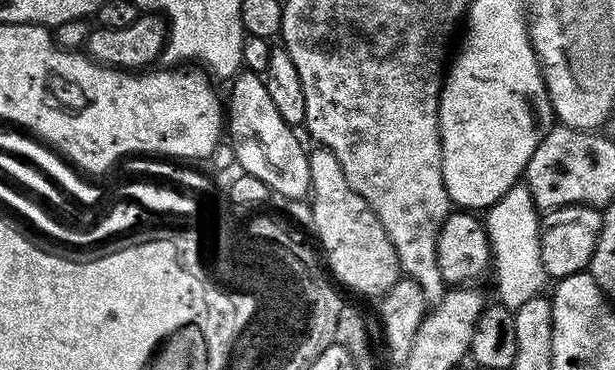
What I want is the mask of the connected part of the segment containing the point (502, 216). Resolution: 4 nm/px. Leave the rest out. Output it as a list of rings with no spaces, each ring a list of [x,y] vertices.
[[[525,182],[515,183],[512,189],[508,189],[508,193],[504,193],[504,197],[490,206],[484,215],[484,226],[490,242],[497,302],[513,312],[520,309],[524,301],[532,301],[532,297],[543,294],[548,287],[544,261],[540,261],[540,212]]]

